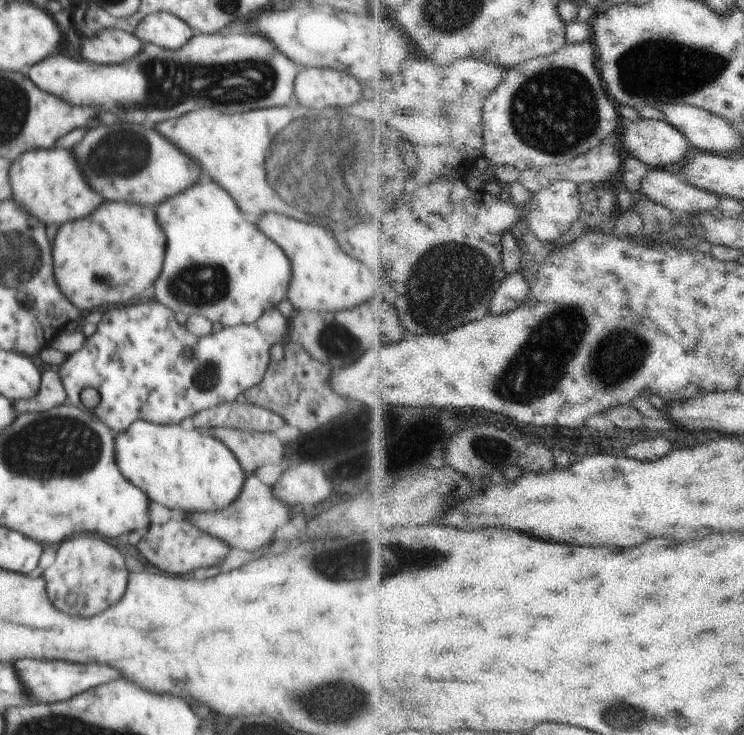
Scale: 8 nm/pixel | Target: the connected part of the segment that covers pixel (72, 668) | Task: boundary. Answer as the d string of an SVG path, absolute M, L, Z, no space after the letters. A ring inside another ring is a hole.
M20 660L14 662L18 680L24 686L22 696L28 696L32 704L58 703L65 701L77 694L81 694L94 686L116 680L120 672L112 666L100 666L96 662L90 664L72 664L72 662L62 662L62 660L50 660L50 662L40 662L40 660Z

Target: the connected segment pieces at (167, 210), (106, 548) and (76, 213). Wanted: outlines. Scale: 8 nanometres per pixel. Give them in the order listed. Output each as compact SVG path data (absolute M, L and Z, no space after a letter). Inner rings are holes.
M208 178L188 186L184 192L162 200L156 207L156 220L166 234L166 256L162 262L162 278L154 284L154 294L158 302L170 306L174 312L202 314L212 322L224 327L248 324L258 320L264 310L278 306L286 298L286 288L292 280L292 265L287 254L276 246L268 236L264 236L256 224L244 218L235 198Z
M80 533L60 543L55 560L43 574L48 598L64 614L96 616L108 606L120 602L126 592L128 568L121 550L104 542L97 534Z
M52 147L30 150L11 163L9 177L11 199L32 218L38 218L45 227L51 224L59 227L86 218L103 203L103 196L94 192L91 183L84 180L84 172L80 170L72 149Z

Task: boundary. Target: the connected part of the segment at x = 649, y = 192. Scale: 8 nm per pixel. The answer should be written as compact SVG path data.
M663 169L644 171L637 189L645 198L663 204L672 212L701 214L719 208L722 204L720 194L700 190L688 184L681 173L672 174Z

